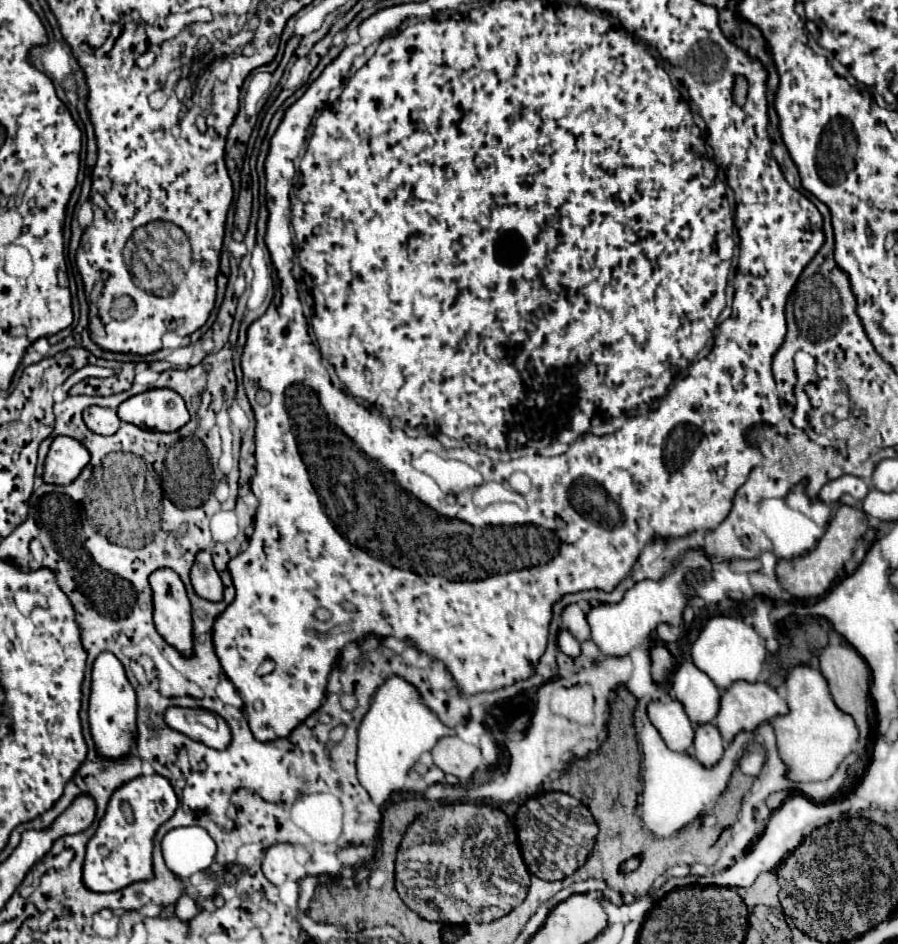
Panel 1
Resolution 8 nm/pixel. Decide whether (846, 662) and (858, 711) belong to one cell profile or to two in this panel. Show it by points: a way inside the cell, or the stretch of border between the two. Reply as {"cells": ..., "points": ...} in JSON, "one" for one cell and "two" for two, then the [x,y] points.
{"cells":"one","points":[[850,687]]}

